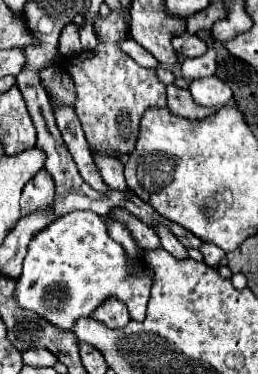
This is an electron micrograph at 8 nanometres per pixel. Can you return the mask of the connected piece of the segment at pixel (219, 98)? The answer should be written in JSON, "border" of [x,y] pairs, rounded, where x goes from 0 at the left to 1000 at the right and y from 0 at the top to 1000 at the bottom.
{"border":[[[841,203],[748,214],[740,230],[733,230],[733,241],[748,251],[748,267],[771,283],[857,289],[857,283],[872,283],[872,278],[888,278],[903,267],[895,235],[872,219],[857,219]]]}

